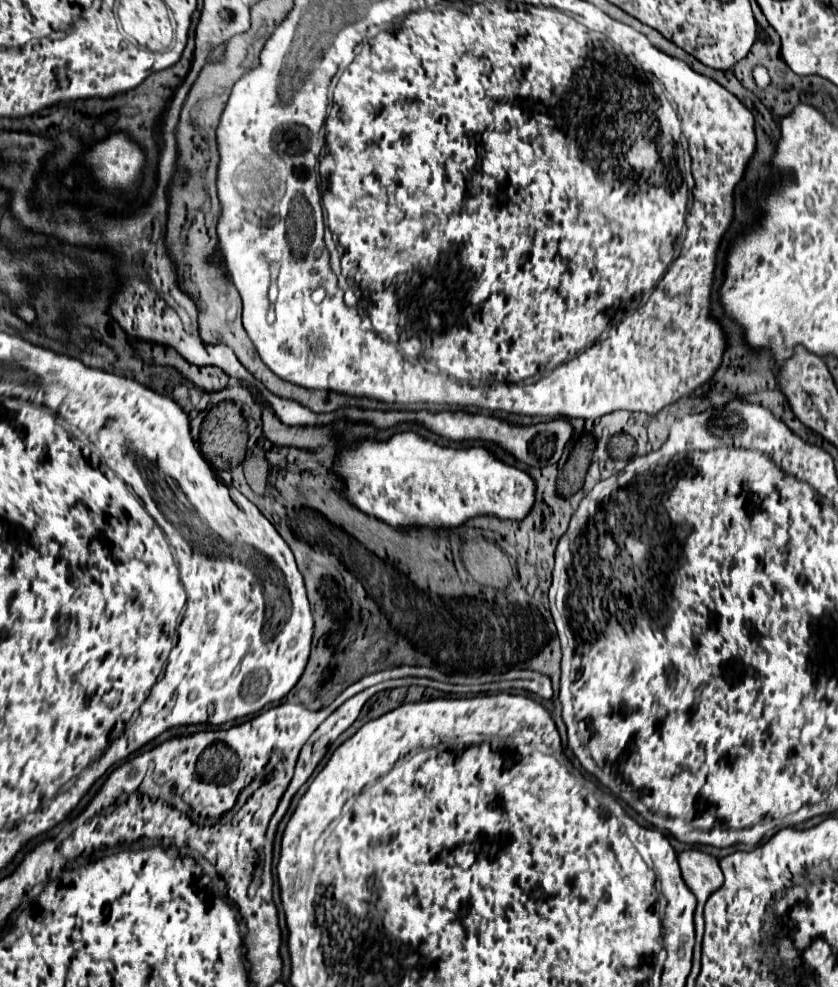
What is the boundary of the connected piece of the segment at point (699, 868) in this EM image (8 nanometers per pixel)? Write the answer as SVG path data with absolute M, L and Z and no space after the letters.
M683 850L679 854L679 860L681 860L683 880L697 898L695 920L697 920L697 930L699 930L701 928L699 924L703 918L701 916L703 906L705 906L707 898L723 884L723 872L719 868L717 858L707 852L701 852L701 850Z

